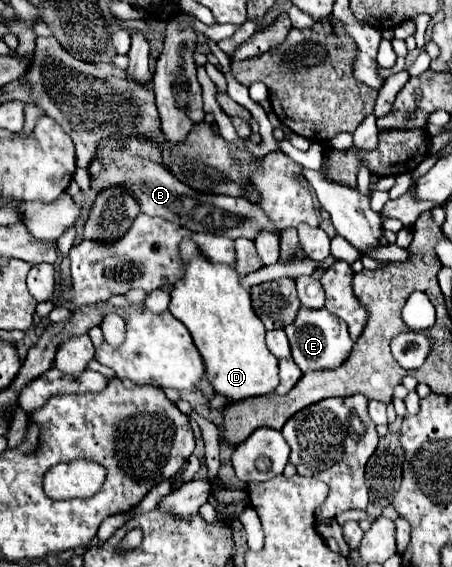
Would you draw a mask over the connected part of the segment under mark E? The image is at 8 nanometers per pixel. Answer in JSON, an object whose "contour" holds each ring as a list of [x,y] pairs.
{"contour":[[[305,308],[299,310],[299,316],[295,318],[295,324],[289,324],[285,328],[285,334],[291,342],[293,360],[303,372],[315,372],[315,370],[327,370],[327,368],[339,368],[351,354],[353,340],[349,338],[347,326],[337,316],[331,316],[325,308],[317,312],[307,312]]]}

